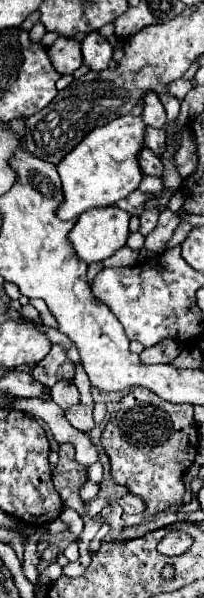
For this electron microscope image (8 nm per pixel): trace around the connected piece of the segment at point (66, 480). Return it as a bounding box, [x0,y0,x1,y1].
[52,443,88,515]

